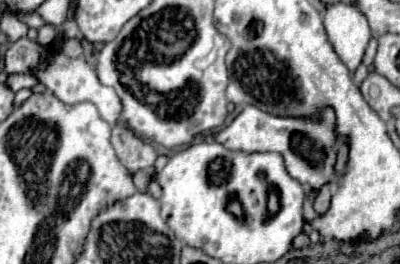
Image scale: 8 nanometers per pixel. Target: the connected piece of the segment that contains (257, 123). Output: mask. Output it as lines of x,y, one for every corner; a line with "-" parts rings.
246,106
232,120
230,126
214,134
214,140
226,146
228,150
278,152
284,156
286,170
292,178
296,178
306,190
320,190
326,182
334,182
336,178
334,152
332,152
332,144
336,140
334,122
336,118
332,108
324,108
320,120
308,120
308,118
278,118
258,110
256,106

